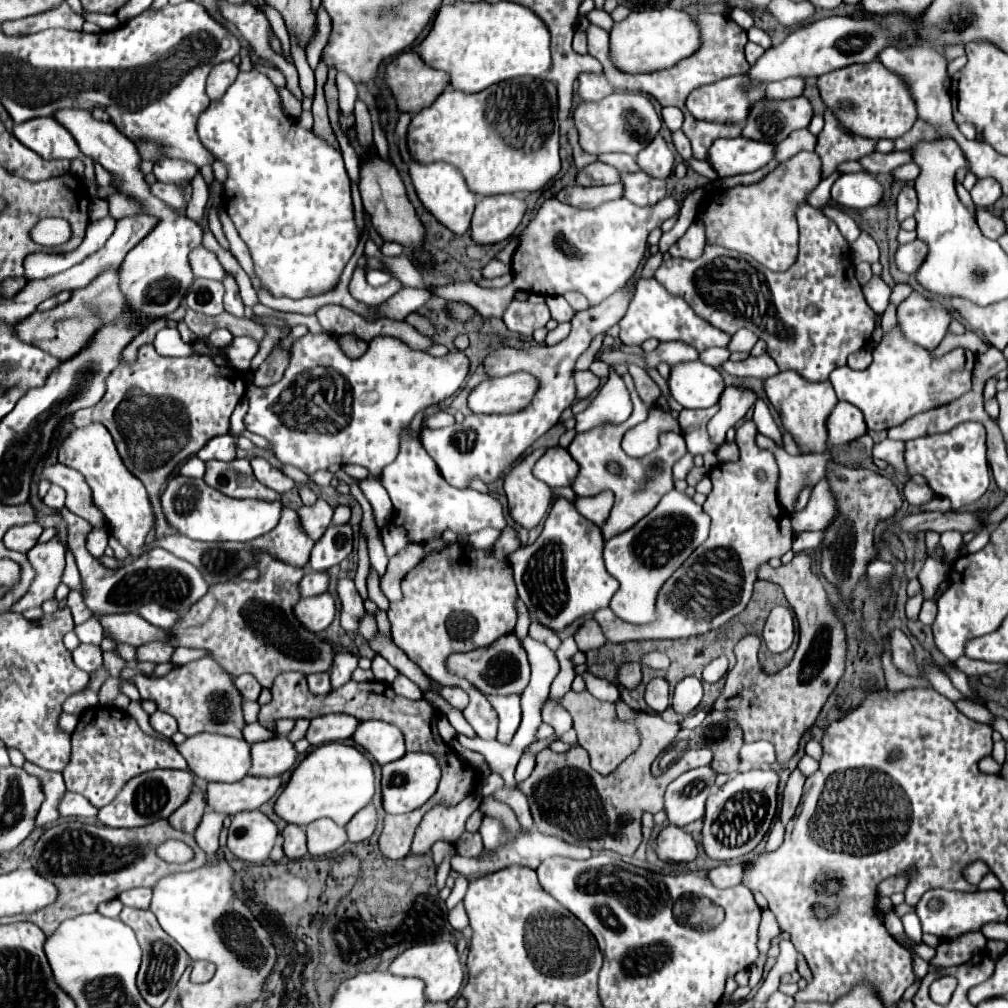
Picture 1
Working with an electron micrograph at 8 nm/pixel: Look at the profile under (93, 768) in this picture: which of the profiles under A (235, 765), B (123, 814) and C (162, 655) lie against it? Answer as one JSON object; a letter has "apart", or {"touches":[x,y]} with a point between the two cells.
{"A":{"touches":[182,756]},"B":{"touches":[140,774]},"C":"apart"}

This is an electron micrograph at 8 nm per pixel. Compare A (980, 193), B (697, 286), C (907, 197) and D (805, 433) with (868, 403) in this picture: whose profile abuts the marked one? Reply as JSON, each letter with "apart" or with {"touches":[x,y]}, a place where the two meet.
{"A":"apart","B":{"touches":[834,369]},"C":"apart","D":{"touches":[833,389]}}

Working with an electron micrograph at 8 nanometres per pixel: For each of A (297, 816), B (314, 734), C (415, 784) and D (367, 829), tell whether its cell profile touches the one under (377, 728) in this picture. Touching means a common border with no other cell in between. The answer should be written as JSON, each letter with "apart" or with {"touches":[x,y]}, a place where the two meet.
{"A":{"touches":[365,752]},"B":{"touches":[354,730]},"C":{"touches":[394,760]},"D":"apart"}

